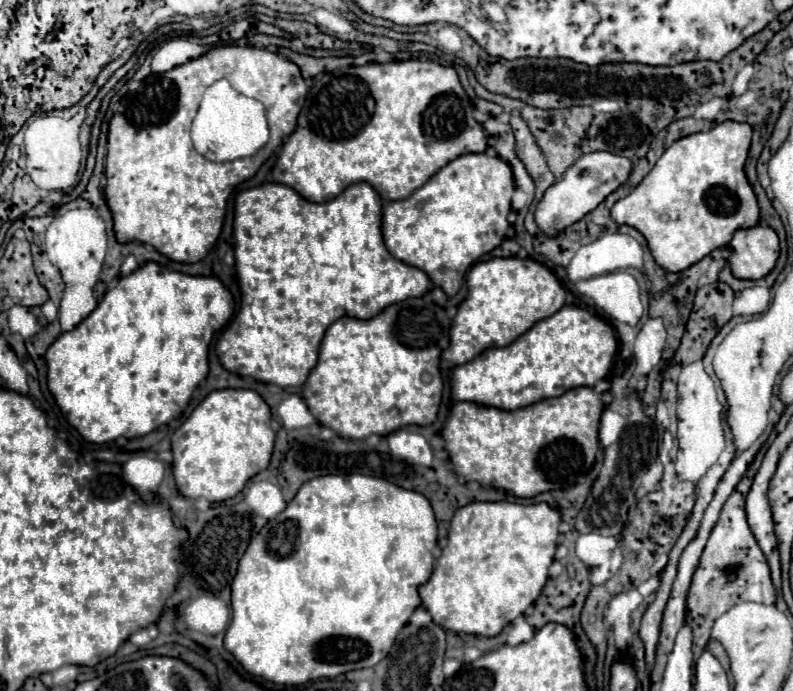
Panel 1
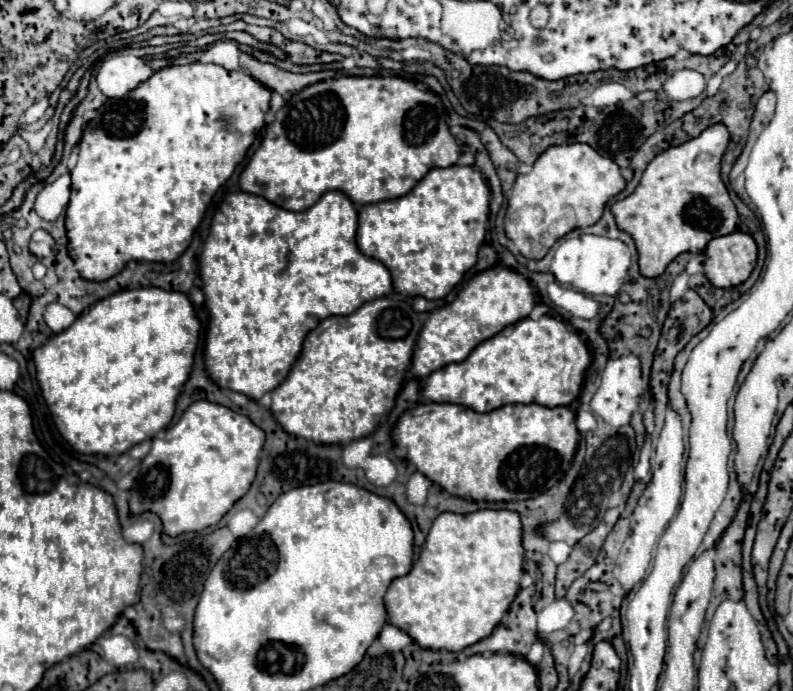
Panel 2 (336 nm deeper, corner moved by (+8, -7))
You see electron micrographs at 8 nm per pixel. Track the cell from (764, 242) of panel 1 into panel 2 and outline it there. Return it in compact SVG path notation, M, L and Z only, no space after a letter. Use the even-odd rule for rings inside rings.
M746 232L712 238L704 250L704 274L716 288L742 284L756 266L756 242Z

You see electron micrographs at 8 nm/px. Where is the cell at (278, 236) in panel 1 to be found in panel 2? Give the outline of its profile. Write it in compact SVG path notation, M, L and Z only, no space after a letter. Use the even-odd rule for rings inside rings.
M234 192L228 194L222 202L222 206L218 208L218 212L212 218L212 226L208 232L208 238L202 246L202 252L198 256L198 274L202 280L202 292L204 292L204 304L208 308L210 320L208 320L208 330L206 330L206 352L204 352L204 364L206 364L206 372L210 374L212 382L216 386L220 386L222 390L232 390L232 392L240 392L252 400L260 400L266 392L272 392L278 384L284 382L284 378L288 376L292 364L296 362L300 350L302 350L302 342L304 336L316 328L316 324L328 316L344 316L344 314L352 314L356 312L364 302L380 298L380 296L388 296L394 292L392 288L392 280L390 280L390 272L384 268L384 264L380 264L378 260L372 260L368 256L364 256L358 246L356 246L356 226L358 226L358 212L354 208L354 204L350 202L348 196L344 196L342 192L326 192L312 208L302 210L302 212L290 212L284 208L278 208L276 204L256 196L256 194L246 194L246 192Z

